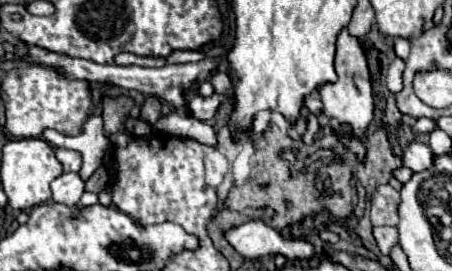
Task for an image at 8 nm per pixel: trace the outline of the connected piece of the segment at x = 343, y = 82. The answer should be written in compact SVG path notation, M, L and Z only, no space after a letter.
M341 29L337 37L337 55L335 55L335 71L337 71L337 81L335 83L323 83L319 87L321 101L323 101L323 111L327 117L335 117L341 123L351 123L355 137L353 139L343 139L343 143L363 159L365 155L365 145L363 145L363 135L367 131L367 125L373 119L373 89L371 89L371 79L369 79L369 69L367 69L367 59L365 53L355 37L349 35L347 29Z

